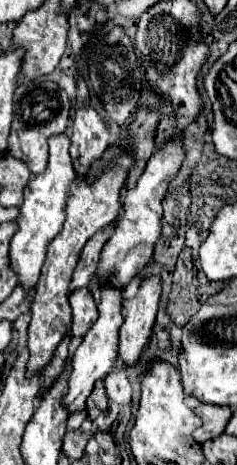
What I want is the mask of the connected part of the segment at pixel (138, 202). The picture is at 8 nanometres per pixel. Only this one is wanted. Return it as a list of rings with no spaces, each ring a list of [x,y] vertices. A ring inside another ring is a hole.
[[[182,133],[166,143],[164,155],[154,153],[150,157],[150,161],[146,163],[146,169],[140,175],[134,189],[128,189],[128,195],[126,195],[126,201],[124,201],[124,207],[120,213],[120,221],[116,223],[116,227],[114,227],[114,223],[110,227],[104,227],[84,245],[78,267],[72,275],[70,291],[88,287],[96,269],[98,269],[96,275],[100,277],[100,281],[110,281],[110,283],[114,283],[114,287],[120,287],[120,289],[126,287],[130,283],[130,279],[142,271],[142,267],[152,259],[156,241],[162,235],[162,213],[164,213],[162,201],[168,193],[170,181],[178,175],[184,157],[186,157],[186,153],[184,153],[184,143],[182,143]],[[112,229],[114,229],[114,235],[112,235]]]

